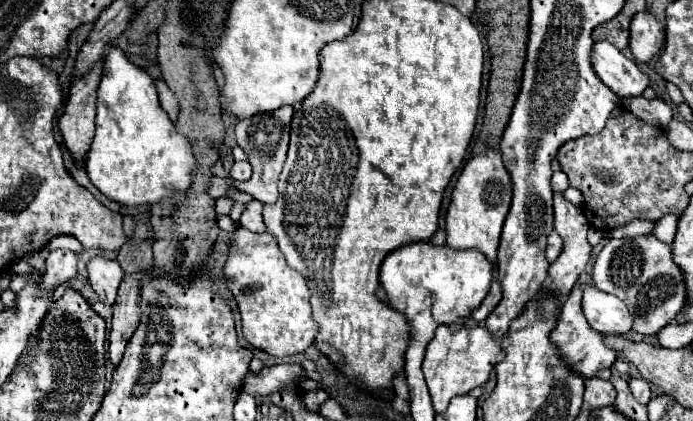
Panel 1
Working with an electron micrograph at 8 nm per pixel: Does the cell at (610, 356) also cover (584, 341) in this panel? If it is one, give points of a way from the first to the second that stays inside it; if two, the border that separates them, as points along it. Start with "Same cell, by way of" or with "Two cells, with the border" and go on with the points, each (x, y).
Same cell, by way of (597, 349)

